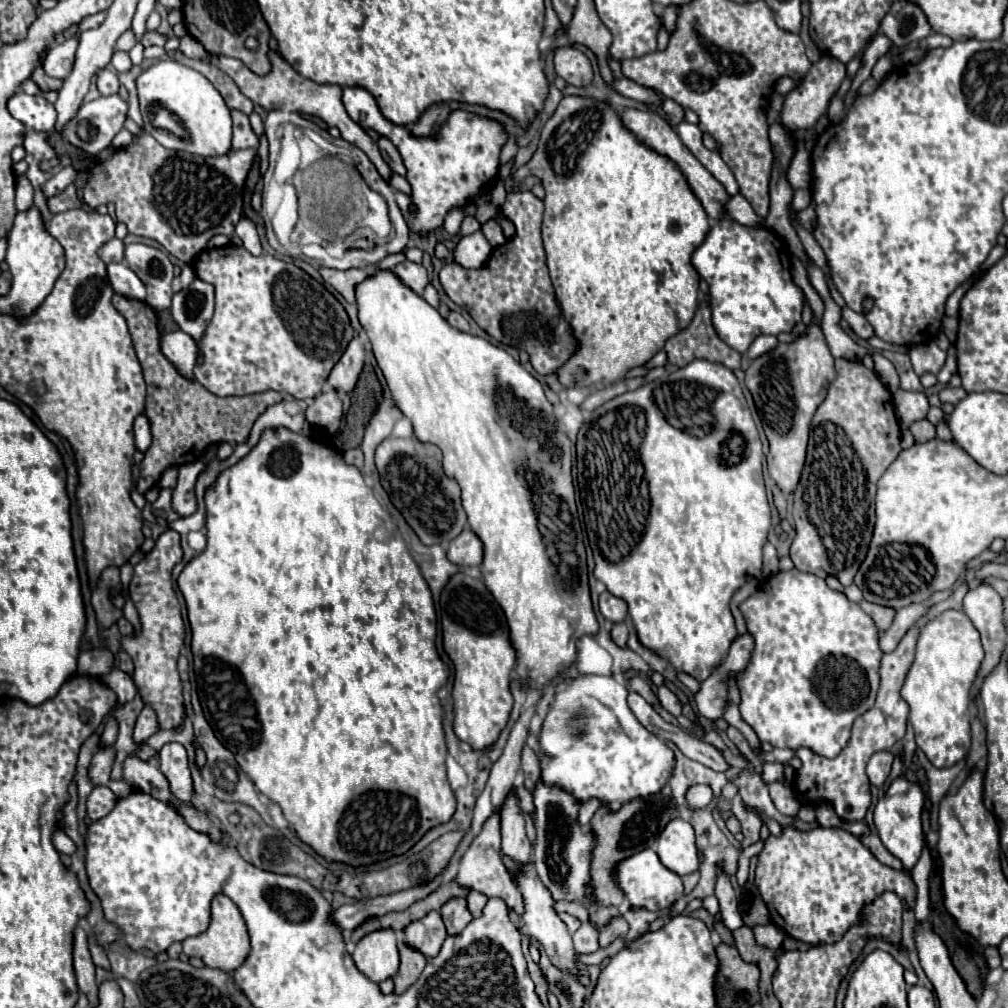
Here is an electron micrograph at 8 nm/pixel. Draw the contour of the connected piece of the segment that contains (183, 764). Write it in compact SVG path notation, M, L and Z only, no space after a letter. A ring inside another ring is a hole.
M165 744L159 750L159 770L169 780L169 790L181 804L189 804L193 808L193 778L189 770L187 752L181 744Z

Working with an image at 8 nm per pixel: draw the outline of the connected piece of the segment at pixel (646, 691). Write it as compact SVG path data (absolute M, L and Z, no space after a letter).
M635 676L635 678L631 678L629 680L629 688L631 690L635 690L637 694L641 694L651 706L659 706L659 700L657 700L657 696L653 694L653 690L651 690L651 686L641 678L641 676Z

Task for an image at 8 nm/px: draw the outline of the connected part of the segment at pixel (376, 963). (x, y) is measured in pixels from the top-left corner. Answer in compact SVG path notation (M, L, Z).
M377 930L359 940L355 948L355 966L375 984L393 978L399 970L399 952L393 930Z

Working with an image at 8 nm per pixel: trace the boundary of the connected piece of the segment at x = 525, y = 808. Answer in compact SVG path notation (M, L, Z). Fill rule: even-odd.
M513 786L509 794L519 800L521 812L531 812L533 810L533 798L531 798L531 792L529 790L525 790L523 786Z

